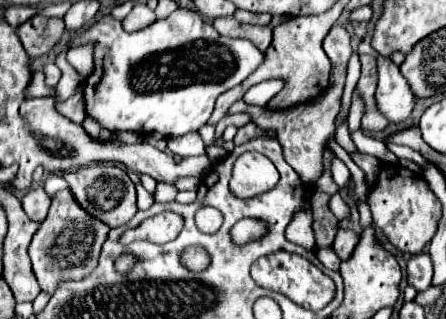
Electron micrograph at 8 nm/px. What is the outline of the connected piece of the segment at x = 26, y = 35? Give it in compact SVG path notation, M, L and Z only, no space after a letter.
M32 16L22 26L18 26L18 36L30 58L38 58L50 52L64 34L64 22L60 18Z

